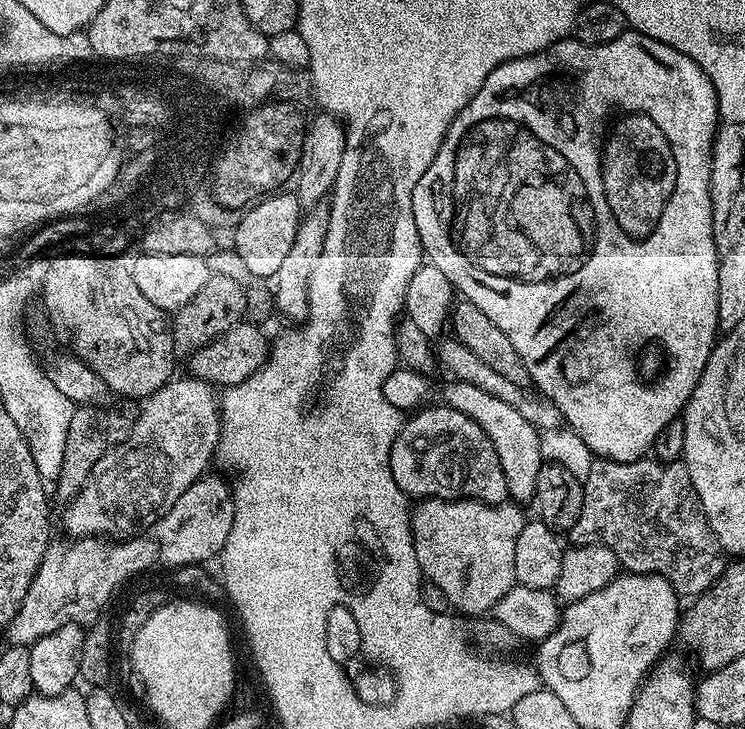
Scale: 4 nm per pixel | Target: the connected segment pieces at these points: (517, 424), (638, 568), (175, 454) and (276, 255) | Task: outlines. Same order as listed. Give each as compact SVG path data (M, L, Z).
M476 388L476 396L472 396L472 412L466 414L494 442L494 454L498 454L498 462L502 466L502 474L506 474L508 483L508 494L513 501L531 501L536 495L538 486L538 470L541 464L545 463L545 458L540 453L540 432L514 406L506 406L499 398L494 398L494 394L486 394L486 390Z
M655 458L634 462L593 459L590 474L583 477L582 514L570 533L573 545L601 544L617 555L628 572L661 576L670 582L677 596L695 598L716 583L726 567L726 553L710 530L708 519L700 509L700 499L683 463L664 464Z
M184 374L184 377L173 378L164 384L155 392L150 394L143 401L144 404L140 408L140 413L135 413L132 421L132 431L120 444L115 444L109 452L102 458L98 458L98 466L94 466L94 470L90 474L90 478L82 490L67 505L68 508L64 512L64 528L68 534L107 534L113 540L127 540L133 536L139 536L147 533L160 519L170 510L170 506L174 506L174 502L178 502L178 498L182 498L182 494L186 494L186 490L190 485L199 480L201 476L209 471L208 462L216 453L216 447L220 444L220 409L218 407L218 396L213 385L207 384L204 380L197 380L191 375Z
M288 190L257 200L241 215L244 217L236 224L234 247L252 273L265 278L275 277L278 266L282 266L286 253L294 242L294 234L298 234L301 215L299 198Z

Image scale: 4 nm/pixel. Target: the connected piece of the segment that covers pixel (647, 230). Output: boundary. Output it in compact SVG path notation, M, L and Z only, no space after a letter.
M624 114L602 148L600 173L606 202L625 237L643 238L651 234L666 210L666 202L676 189L676 149L647 114Z

